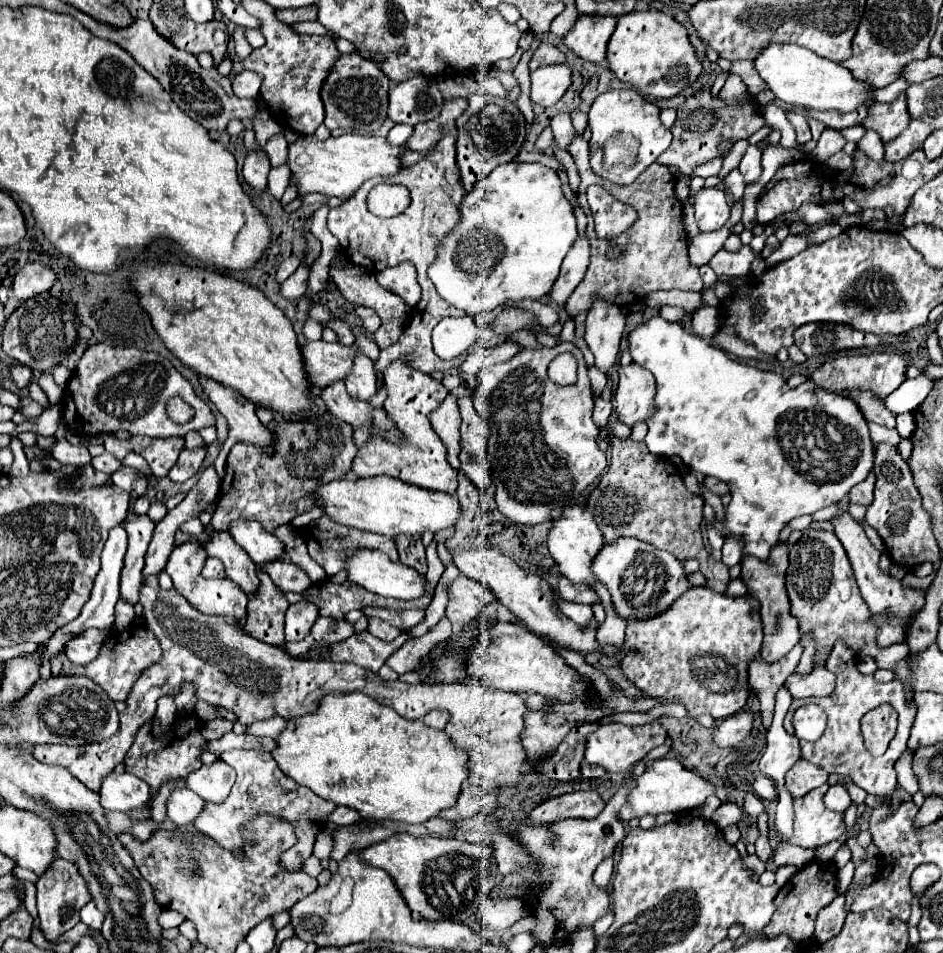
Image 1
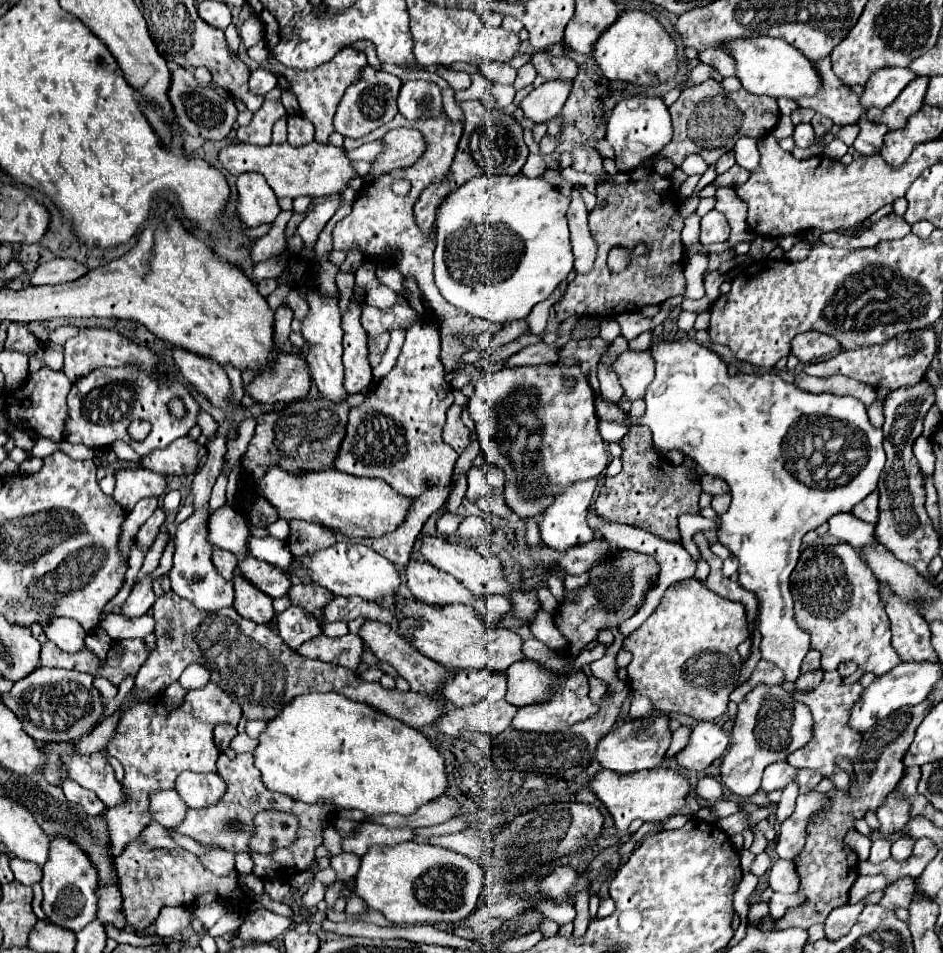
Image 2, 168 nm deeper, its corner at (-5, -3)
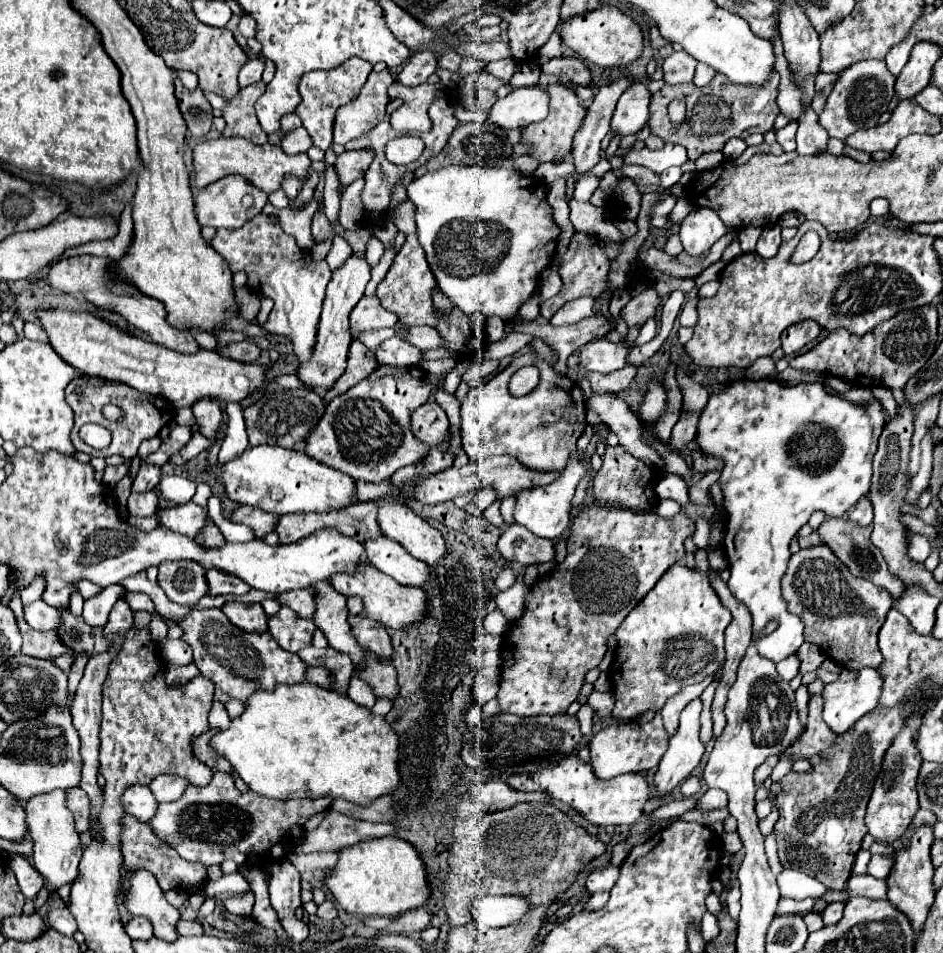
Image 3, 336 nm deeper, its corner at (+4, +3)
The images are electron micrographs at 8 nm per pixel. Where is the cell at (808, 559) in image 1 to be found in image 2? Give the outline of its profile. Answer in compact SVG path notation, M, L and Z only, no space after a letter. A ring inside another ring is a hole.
M848 544L810 546L790 578L796 622L812 636L812 648L822 652L822 670L836 670L840 662L852 660L864 672L882 676L890 672L900 656L892 650L888 616L880 598L878 580Z

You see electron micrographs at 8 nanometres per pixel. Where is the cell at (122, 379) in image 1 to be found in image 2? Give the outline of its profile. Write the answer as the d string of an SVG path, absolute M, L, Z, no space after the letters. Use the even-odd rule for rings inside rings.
M120 366L120 368L100 368L88 374L86 378L80 378L78 382L72 384L72 390L68 394L68 408L70 408L70 418L64 428L64 440L72 444L84 444L92 450L98 448L108 448L116 440L122 440L134 448L138 456L150 454L150 450L156 448L166 448L170 442L174 442L180 436L186 436L190 428L196 426L196 416L200 412L200 406L192 398L192 394L178 382L172 386L160 386L138 370L138 366ZM172 398L182 398L186 406L186 416L176 418L168 410L168 402ZM132 420L148 420L152 424L152 432L144 442L134 442L130 440L126 428Z

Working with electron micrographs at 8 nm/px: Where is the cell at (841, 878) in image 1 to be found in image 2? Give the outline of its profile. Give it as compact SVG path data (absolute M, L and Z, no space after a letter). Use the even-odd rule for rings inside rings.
M874 840L868 862L880 864L880 862L888 860L888 856L890 856L890 842L888 842L888 840Z

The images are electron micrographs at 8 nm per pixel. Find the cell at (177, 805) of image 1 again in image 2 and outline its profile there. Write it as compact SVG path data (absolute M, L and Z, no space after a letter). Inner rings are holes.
M160 790L150 794L150 814L152 820L164 828L174 828L186 816L186 804L180 800L176 790Z

